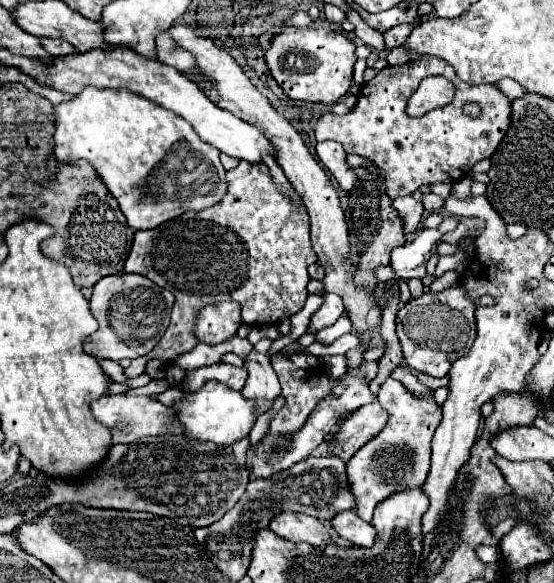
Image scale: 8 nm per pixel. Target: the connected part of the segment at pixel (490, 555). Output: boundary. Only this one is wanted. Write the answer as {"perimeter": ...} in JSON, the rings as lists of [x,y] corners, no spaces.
{"perimeter":[[[487,544],[477,546],[477,558],[479,558],[481,562],[485,562],[485,564],[489,564],[489,562],[499,562],[499,548],[497,548],[497,546],[487,546]]]}

